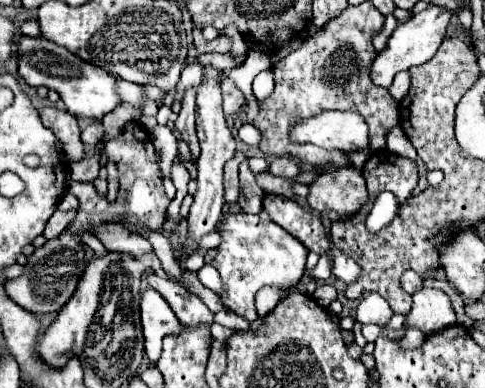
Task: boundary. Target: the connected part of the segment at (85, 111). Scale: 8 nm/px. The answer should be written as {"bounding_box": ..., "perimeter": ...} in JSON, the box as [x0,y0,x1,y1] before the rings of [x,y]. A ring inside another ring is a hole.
{"bounding_box":[17,37,119,119],"perimeter":[[[21,37],[17,47],[17,65],[19,77],[25,79],[29,87],[47,87],[61,95],[67,111],[75,117],[101,119],[111,113],[119,103],[119,95],[115,89],[115,77],[97,65],[85,63],[77,55],[69,53],[65,47],[59,47],[43,37]]]}

